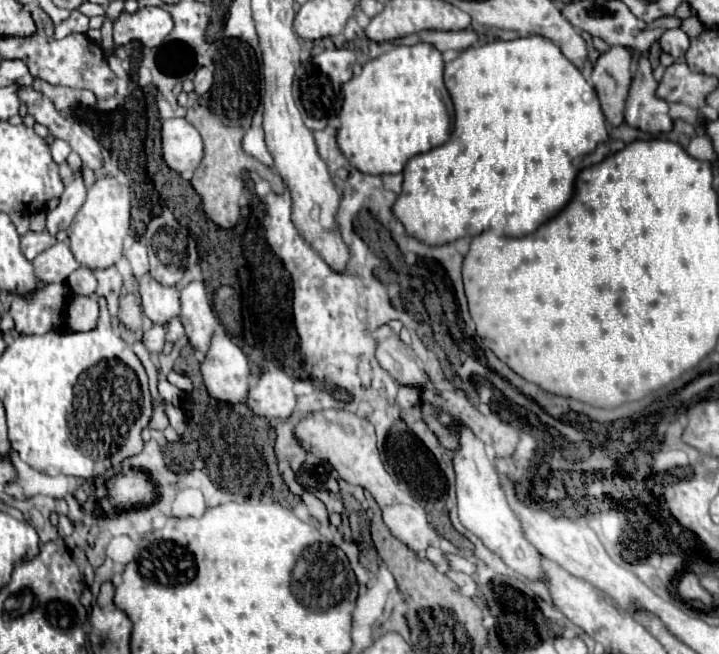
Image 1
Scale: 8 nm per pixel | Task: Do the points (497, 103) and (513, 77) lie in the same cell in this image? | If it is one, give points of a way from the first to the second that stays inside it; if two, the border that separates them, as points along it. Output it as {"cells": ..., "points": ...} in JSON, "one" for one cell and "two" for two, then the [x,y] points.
{"cells":"one","points":[[504,86]]}

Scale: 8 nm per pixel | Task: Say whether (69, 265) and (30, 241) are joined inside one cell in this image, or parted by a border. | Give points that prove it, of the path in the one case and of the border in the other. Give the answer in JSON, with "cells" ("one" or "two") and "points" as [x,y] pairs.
{"cells":"two","points":[[32,260],[35,260],[35,257],[38,257],[39,253],[42,253],[43,251],[45,251],[45,249],[52,247],[56,243],[56,239]]}

